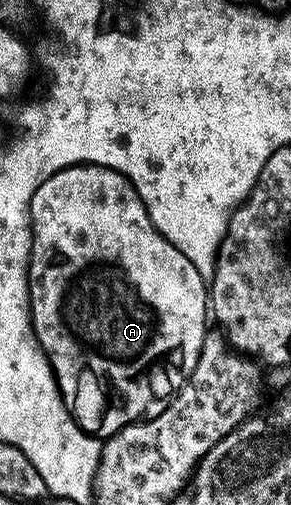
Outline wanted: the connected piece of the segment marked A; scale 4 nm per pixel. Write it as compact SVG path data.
M72 165L47 179L35 191L31 199L31 223L33 224L33 250L29 256L29 314L33 317L33 330L47 356L49 365L57 376L57 385L61 388L61 397L71 403L73 418L83 432L98 439L114 437L123 427L132 425L150 412L152 401L164 402L172 398L187 383L195 371L195 363L201 354L203 339L207 332L205 313L211 309L211 293L206 278L195 271L191 259L179 251L151 223L143 199L139 199L136 185L132 185L123 174L111 167L102 165Z

